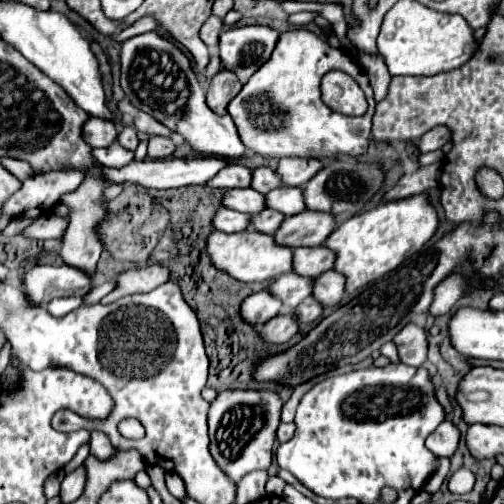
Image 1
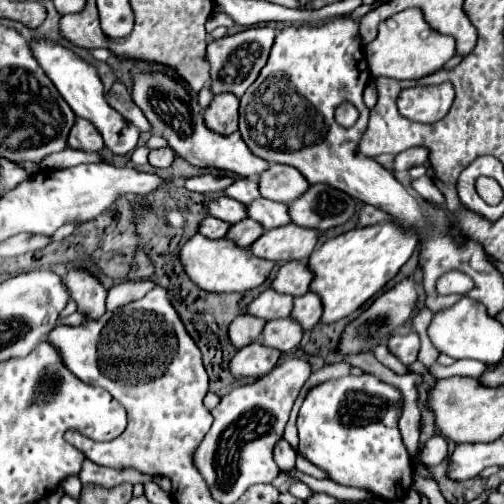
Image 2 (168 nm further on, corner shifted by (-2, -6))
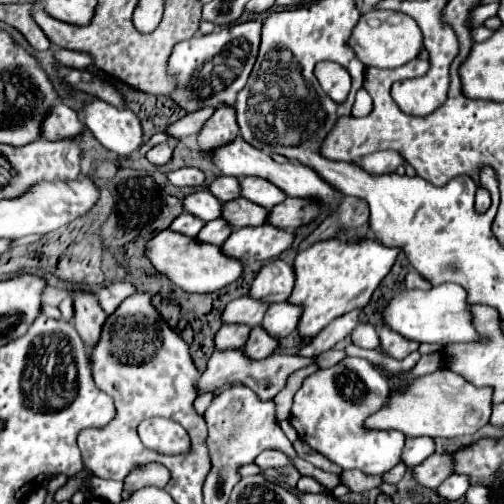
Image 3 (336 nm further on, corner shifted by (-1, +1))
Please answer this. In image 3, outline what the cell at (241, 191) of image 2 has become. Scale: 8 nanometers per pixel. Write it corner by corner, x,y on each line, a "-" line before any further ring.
222,175
222,177
214,179
214,181
208,185
208,191
214,193
214,197
220,199
222,203
232,201
232,199
238,197
238,179
236,179
236,177
232,179
232,177

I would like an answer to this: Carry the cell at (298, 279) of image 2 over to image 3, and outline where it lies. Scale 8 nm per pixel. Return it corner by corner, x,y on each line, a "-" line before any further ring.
282,259
268,261
250,287
250,297
262,303
280,303
286,301
294,287
294,273
292,265
284,263

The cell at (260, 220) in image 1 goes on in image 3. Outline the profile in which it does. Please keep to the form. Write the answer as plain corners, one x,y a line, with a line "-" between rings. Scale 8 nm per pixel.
214,219
214,221
206,223
206,225
200,229
200,233
196,235
196,239
198,239
198,241
202,241
202,243
222,245
222,241
226,239
226,235
230,235
230,233
232,233
230,225
226,225
224,221

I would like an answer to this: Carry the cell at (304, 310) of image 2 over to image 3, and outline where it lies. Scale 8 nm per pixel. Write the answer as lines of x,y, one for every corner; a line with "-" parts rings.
278,303
278,305
270,305
260,327
266,329
266,333
270,337
276,337
276,339
282,339
282,337
288,337
296,325
298,325
298,317
300,317
300,311
296,305
290,305
290,303

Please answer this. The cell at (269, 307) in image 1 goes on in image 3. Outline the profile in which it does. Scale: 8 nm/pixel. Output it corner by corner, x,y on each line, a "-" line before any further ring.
222,325
214,337
216,349
240,349
250,335
250,327
246,325

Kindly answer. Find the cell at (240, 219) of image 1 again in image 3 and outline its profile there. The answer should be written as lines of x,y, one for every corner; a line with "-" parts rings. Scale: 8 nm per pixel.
182,213
170,223
168,229
182,233
182,235
188,235
188,237
194,237
194,233
198,233
198,229
202,229
202,225
204,225
204,221
198,221
194,217
188,217
188,213

